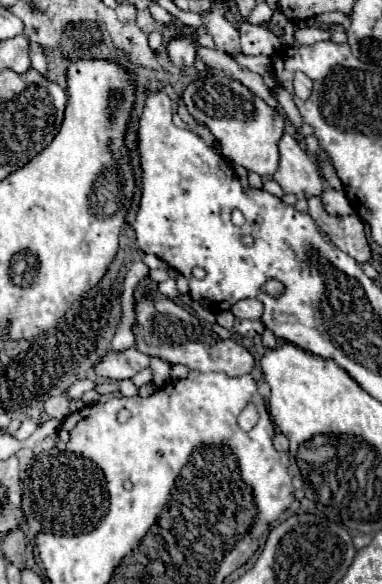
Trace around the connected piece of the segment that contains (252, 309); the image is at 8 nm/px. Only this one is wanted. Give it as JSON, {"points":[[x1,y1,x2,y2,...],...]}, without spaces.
{"points":[[240,300,240,302,236,302,230,310,232,310,232,314,234,314,236,318,260,320,264,306,260,304,260,300]]}

